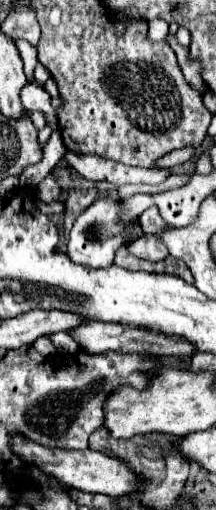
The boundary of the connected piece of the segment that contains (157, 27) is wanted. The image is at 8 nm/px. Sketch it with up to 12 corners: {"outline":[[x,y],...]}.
{"outline":[[160,18],[150,22],[150,40],[168,36],[168,22]]}

